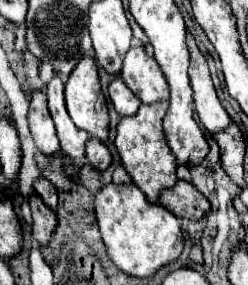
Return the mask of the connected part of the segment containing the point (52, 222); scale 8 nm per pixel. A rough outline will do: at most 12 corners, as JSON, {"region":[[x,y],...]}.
{"region":[[35,194],[29,198],[33,236],[47,244],[57,226],[55,212]]}

